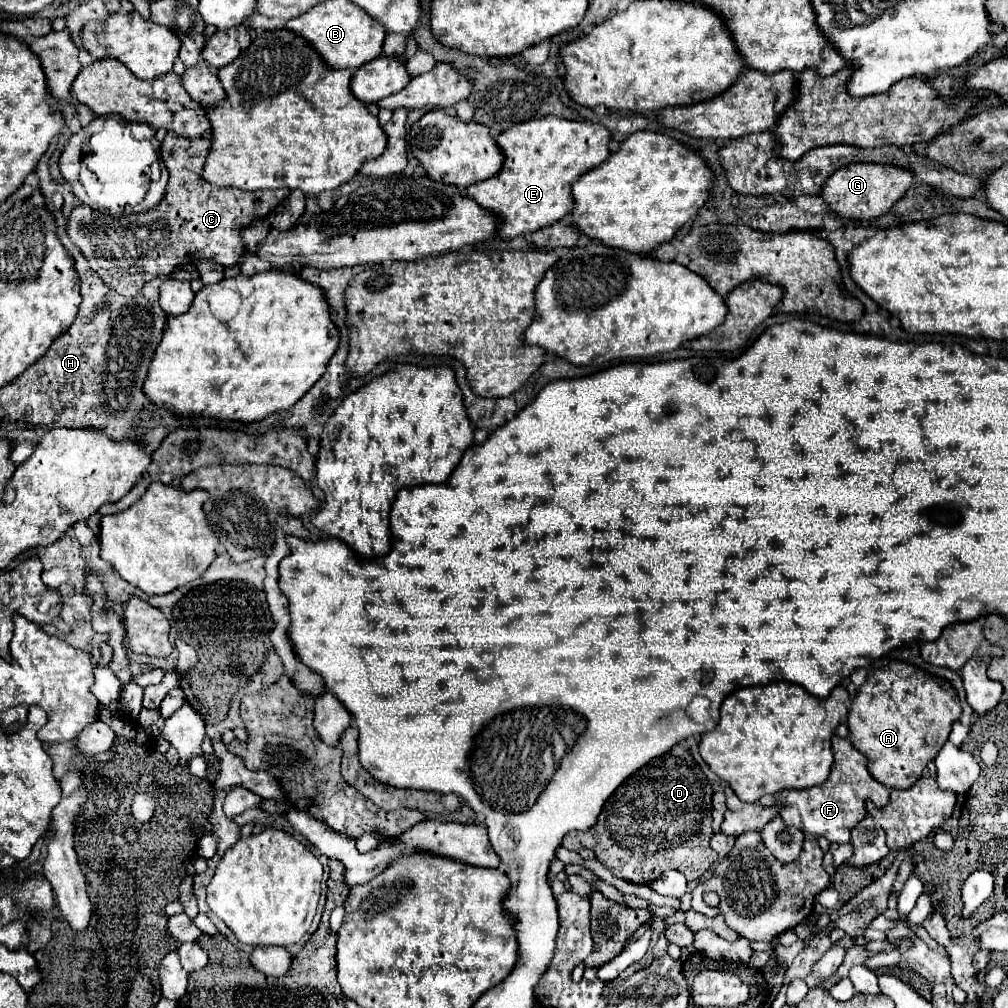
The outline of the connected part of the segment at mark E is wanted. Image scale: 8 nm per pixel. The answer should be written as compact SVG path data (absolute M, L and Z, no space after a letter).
M538 117L528 123L520 123L508 131L500 133L494 141L504 155L502 169L494 177L466 187L462 193L468 193L468 197L472 197L474 201L480 201L480 205L484 205L484 209L490 209L490 213L496 213L496 217L500 217L500 221L504 221L504 225L500 225L500 237L498 237L504 241L514 239L518 235L534 233L546 225L562 221L574 205L572 193L570 193L572 183L586 171L604 163L606 157L610 155L610 151L608 151L610 133L600 123L568 121L562 117Z

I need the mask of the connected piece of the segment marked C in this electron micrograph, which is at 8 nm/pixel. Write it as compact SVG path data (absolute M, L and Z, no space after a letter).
M166 135L160 147L160 155L170 171L170 181L166 185L164 201L150 209L148 213L132 215L132 217L120 217L120 219L110 219L94 213L88 205L78 205L72 209L66 231L70 235L70 241L84 253L84 257L90 263L90 269L102 277L104 285L114 289L120 295L134 297L144 283L158 275L170 275L178 265L192 263L198 259L212 259L224 267L236 265L240 257L244 255L244 243L240 237L240 231L248 227L252 221L266 217L276 205L282 203L290 195L290 189L268 189L268 191L242 191L238 187L216 187L206 183L200 177L204 159L208 155L210 143L206 137L196 137L196 139L186 139L186 137L176 137L176 135Z

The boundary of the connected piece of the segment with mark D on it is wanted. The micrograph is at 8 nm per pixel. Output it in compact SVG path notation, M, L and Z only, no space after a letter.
M674 745L668 753L652 759L648 765L632 773L604 803L598 821L586 831L570 831L564 835L562 845L570 851L574 847L590 847L596 853L596 859L612 871L614 877L620 877L630 883L648 885L658 879L664 871L676 869L686 875L688 881L702 879L716 861L716 853L708 845L712 837L712 787L690 751L682 745Z

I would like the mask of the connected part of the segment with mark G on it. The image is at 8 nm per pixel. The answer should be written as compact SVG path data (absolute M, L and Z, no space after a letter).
M852 163L840 167L820 189L820 197L828 203L830 211L838 217L870 221L892 209L892 205L906 193L914 175L906 169L892 165L876 165L876 163Z

